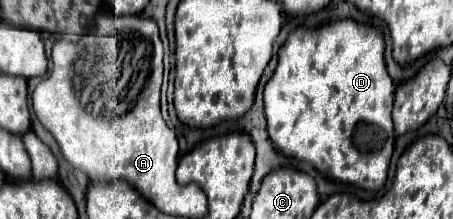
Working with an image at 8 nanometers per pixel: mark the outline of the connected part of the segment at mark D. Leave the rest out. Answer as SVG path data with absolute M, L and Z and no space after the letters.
M353 19L331 21L323 27L297 27L279 49L277 69L265 89L267 131L275 147L291 157L309 161L327 177L363 189L381 189L387 181L395 131L391 121L395 85L385 69L383 33Z

